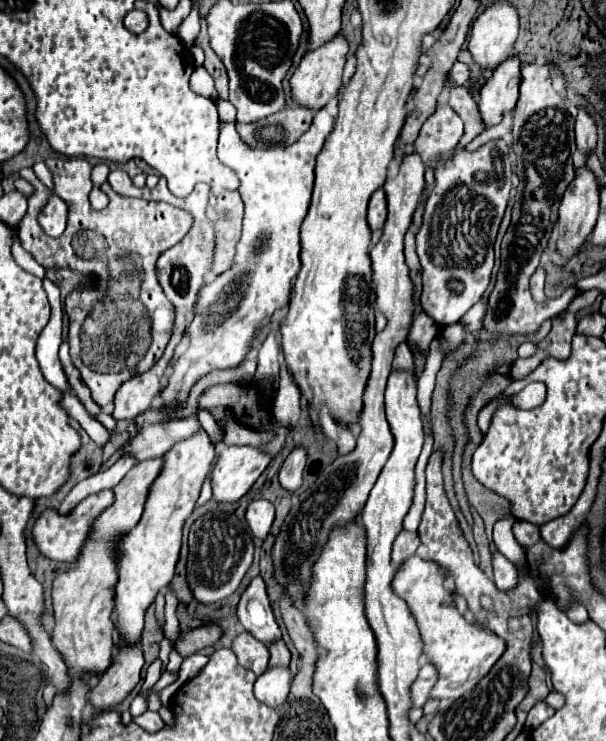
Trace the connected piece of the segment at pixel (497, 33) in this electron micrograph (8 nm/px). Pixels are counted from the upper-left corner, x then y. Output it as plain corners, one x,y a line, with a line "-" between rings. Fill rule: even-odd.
499,1
487,7
473,23
471,37
469,37
469,51
473,59
481,65
481,69
493,71
499,61
505,61
513,53
513,43
517,41
517,31
519,31
519,13
509,1

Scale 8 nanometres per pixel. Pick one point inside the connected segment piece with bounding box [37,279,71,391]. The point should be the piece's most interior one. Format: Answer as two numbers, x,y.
48,343

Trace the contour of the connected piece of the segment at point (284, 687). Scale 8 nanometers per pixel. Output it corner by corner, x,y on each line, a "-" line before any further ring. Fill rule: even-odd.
267,667
255,681
255,697
265,705
279,709
289,695
291,671
289,667

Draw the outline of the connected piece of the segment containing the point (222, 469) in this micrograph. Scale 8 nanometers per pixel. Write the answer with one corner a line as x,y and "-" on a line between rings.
233,445
223,449
211,475
213,499
225,503
241,499
271,463
271,459
273,457
261,447

